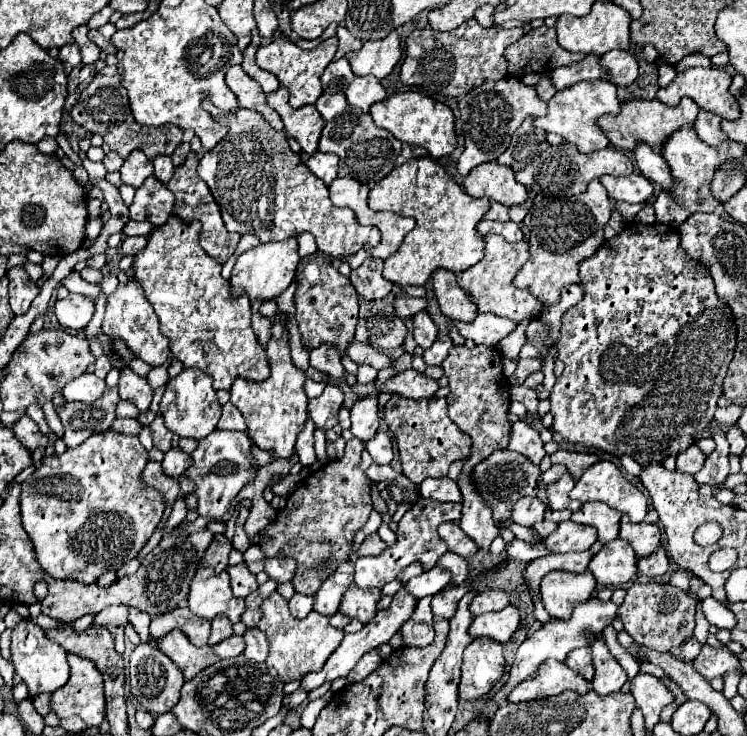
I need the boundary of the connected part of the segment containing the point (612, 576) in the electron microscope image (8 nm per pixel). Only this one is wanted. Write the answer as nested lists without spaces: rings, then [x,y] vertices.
[[[613,539],[589,561],[587,571],[593,573],[603,587],[625,585],[637,573],[637,555],[625,539]]]

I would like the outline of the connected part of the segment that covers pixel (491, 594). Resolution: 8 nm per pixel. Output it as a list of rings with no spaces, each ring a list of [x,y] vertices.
[[[483,591],[483,593],[475,595],[469,609],[477,617],[477,615],[483,615],[489,611],[501,611],[507,605],[509,605],[509,597],[503,591]]]

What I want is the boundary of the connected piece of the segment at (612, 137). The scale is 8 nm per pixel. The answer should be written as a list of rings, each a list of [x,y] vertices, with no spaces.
[[[633,99],[621,105],[621,113],[619,115],[603,115],[599,119],[599,127],[603,129],[603,133],[607,135],[607,139],[611,141],[611,145],[615,149],[621,151],[633,151],[639,143],[649,145],[655,151],[661,151],[665,141],[679,131],[681,127],[693,127],[695,119],[697,119],[699,107],[691,101],[691,99],[683,99],[677,109],[669,109],[667,105],[663,105],[661,101],[653,99],[653,101],[645,101],[645,99]]]

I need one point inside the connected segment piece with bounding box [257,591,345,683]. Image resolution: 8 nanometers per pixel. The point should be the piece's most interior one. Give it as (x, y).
(296, 646)

